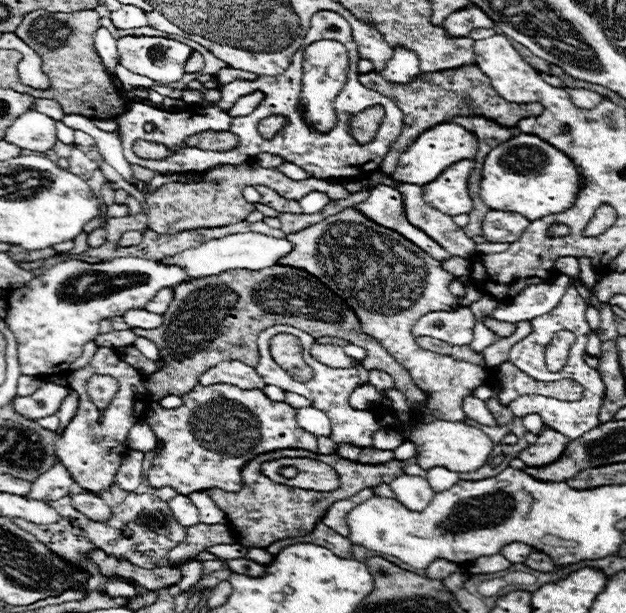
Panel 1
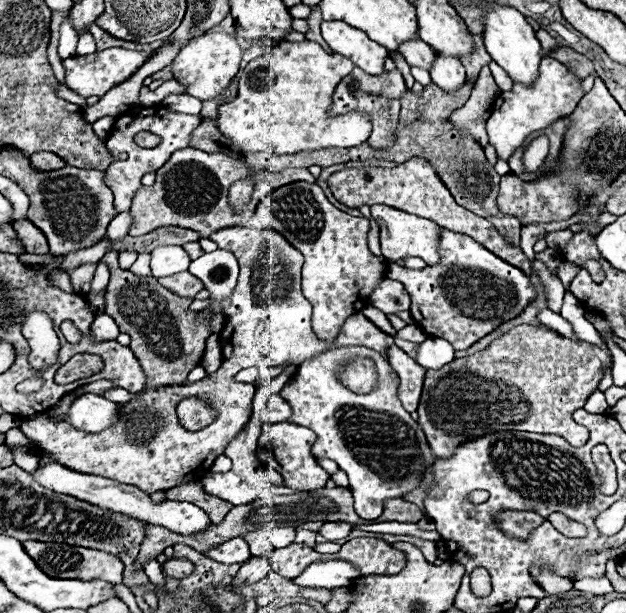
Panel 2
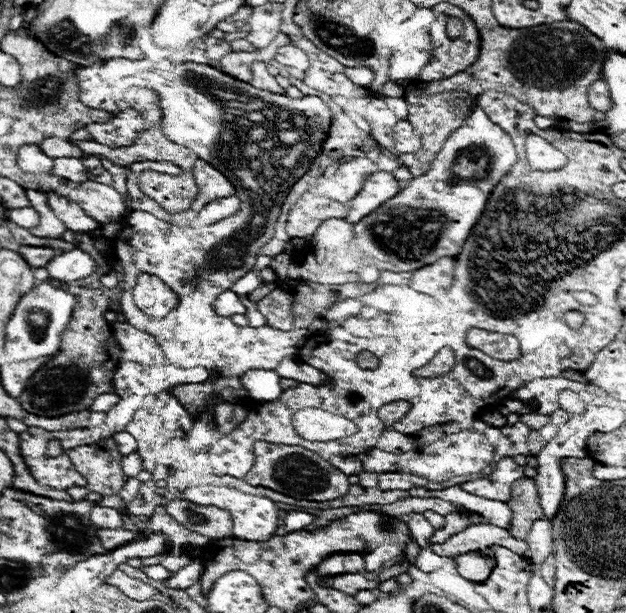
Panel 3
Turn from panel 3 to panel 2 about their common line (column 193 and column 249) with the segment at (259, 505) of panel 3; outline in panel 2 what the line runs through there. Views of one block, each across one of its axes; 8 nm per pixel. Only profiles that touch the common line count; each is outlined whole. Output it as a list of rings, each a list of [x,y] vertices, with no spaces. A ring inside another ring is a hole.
[[[210,472],[202,478],[202,486],[204,486],[206,494],[218,496],[234,506],[248,504],[258,498],[258,492],[252,490],[248,484],[244,484],[232,472]]]

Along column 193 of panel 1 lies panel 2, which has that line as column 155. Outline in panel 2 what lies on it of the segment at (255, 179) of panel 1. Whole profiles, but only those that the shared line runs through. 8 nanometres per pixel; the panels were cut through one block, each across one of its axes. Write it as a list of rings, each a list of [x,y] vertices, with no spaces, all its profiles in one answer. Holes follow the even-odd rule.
[[[184,148],[176,150],[172,158],[156,170],[156,182],[154,186],[142,186],[134,198],[130,212],[134,216],[134,224],[130,226],[130,236],[144,236],[160,226],[182,226],[192,228],[200,236],[208,238],[210,232],[216,232],[216,228],[228,228],[228,226],[244,226],[246,218],[256,210],[256,204],[260,198],[268,196],[268,192],[274,192],[276,188],[304,180],[304,182],[316,182],[316,178],[306,168],[288,168],[284,172],[258,172],[256,174],[256,188],[254,188],[254,200],[250,206],[234,214],[228,206],[228,188],[232,182],[242,180],[248,176],[246,164],[242,164],[236,158],[230,158],[226,154],[210,154],[196,148]]]

